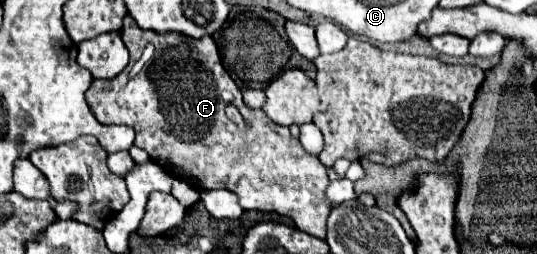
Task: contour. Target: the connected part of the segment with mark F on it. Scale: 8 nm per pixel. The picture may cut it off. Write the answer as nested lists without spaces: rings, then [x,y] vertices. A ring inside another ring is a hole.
[[[131,16],[123,20],[121,36],[131,54],[129,66],[113,80],[93,80],[87,90],[87,104],[101,124],[131,126],[135,130],[135,146],[145,150],[151,160],[165,164],[163,168],[171,176],[185,180],[193,188],[229,190],[239,198],[243,210],[277,212],[291,218],[295,228],[315,238],[325,238],[327,214],[331,212],[331,204],[325,198],[329,186],[327,168],[317,156],[305,152],[301,142],[289,134],[287,126],[275,124],[263,110],[245,106],[239,86],[221,64],[213,38],[191,42],[191,38],[183,38],[181,34],[151,34],[151,30],[139,30]],[[149,46],[153,46],[151,58],[141,60]],[[137,62],[141,62],[139,70],[135,70]],[[227,106],[237,108],[241,114],[239,122],[233,122],[227,116]]]

